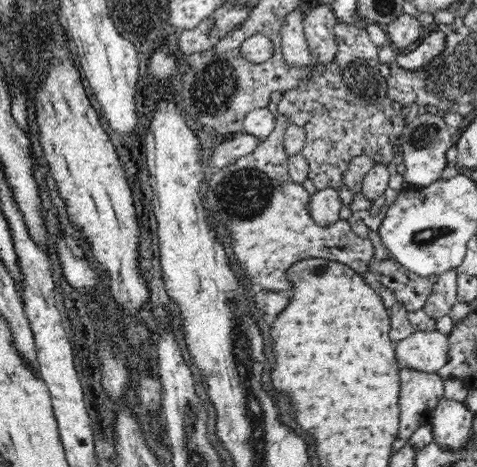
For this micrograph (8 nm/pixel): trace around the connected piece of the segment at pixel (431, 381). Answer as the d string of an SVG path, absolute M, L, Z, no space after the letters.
M412 368L400 370L401 418L395 450L407 445L417 428L430 424L432 412L443 398L443 381L437 372L421 372Z

